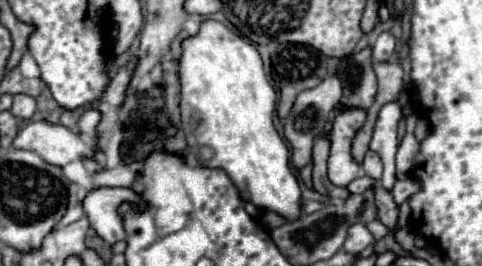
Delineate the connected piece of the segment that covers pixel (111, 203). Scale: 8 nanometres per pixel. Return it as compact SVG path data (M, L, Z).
M121 187L95 189L83 201L83 209L89 217L91 227L107 245L115 245L117 241L125 239L123 217L119 215L119 205L123 203L137 203L139 211L145 209L145 201L139 193Z

